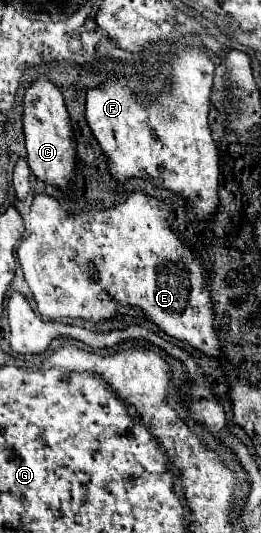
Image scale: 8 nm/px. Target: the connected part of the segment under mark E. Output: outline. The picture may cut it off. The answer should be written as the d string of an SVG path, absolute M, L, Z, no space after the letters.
M135 192L131 194L129 200L125 200L123 204L111 208L111 210L99 210L99 208L89 208L85 212L81 212L79 216L69 216L63 206L51 198L51 196L35 196L33 204L31 204L31 214L29 214L29 236L21 242L21 246L17 248L17 258L21 262L21 268L23 268L23 276L31 288L31 294L33 294L33 300L37 302L37 310L41 316L45 318L51 318L51 320L59 320L59 318L81 318L81 320L91 320L91 322L103 322L103 320L111 320L111 318L117 318L117 316L123 316L127 314L127 308L139 308L143 310L143 314L155 324L159 326L167 336L175 338L175 340L185 340L189 346L193 346L195 350L207 354L209 358L219 358L221 356L221 346L217 344L217 330L213 326L213 306L211 306L211 300L209 300L209 290L207 290L207 284L205 284L205 276L203 276L203 270L201 270L201 264L199 260L193 256L191 248L169 228L169 220L173 218L173 206L163 202L163 200L155 200L155 198L149 198L147 194L141 194L141 192Z

